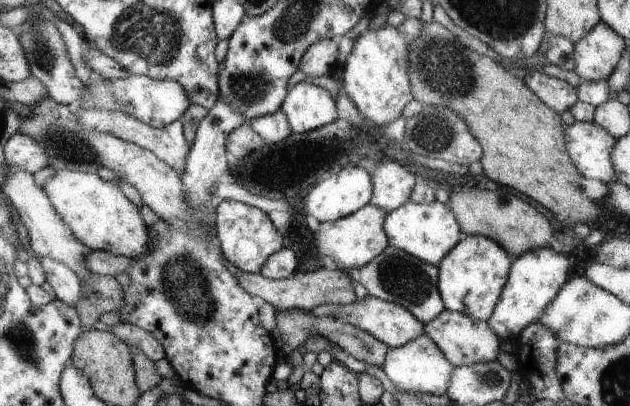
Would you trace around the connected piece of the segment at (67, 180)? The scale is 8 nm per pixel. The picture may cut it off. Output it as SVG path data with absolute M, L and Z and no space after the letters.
M60 170L42 187L74 237L92 251L107 251L137 261L149 250L151 232L137 205L115 181L103 180L97 173Z

